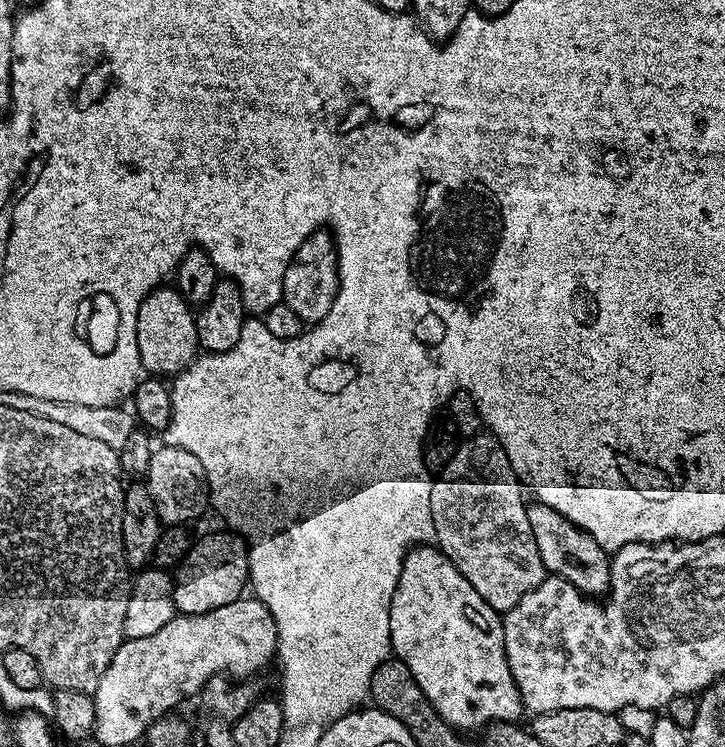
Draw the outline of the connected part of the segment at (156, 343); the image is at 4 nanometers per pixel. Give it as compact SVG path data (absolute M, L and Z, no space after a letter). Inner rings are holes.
M161 286L155 288L145 300L140 301L138 306L136 341L140 355L140 367L145 373L156 378L172 378L183 372L196 359L200 348L193 305L187 304L182 298L182 294L176 291L175 287Z

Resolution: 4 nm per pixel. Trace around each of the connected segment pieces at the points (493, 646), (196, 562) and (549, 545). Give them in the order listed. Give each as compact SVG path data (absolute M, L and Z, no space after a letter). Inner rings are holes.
M413 546L404 553L402 578L396 580L396 589L388 607L390 638L395 659L410 670L414 682L426 694L437 712L451 728L480 728L493 722L516 722L525 711L520 691L510 674L504 645L504 622L501 613L495 612L462 578L452 559L436 546Z
M231 531L212 532L193 543L186 558L174 570L172 576L172 601L177 613L181 616L206 614L210 610L218 610L218 606L226 606L230 602L241 599L250 584L250 557L248 546L243 536Z
M532 502L528 504L530 530L534 530L534 542L538 542L538 554L542 554L545 573L560 576L570 586L589 598L600 598L607 593L610 582L609 553L590 534L583 532L569 517L558 514L546 504Z

